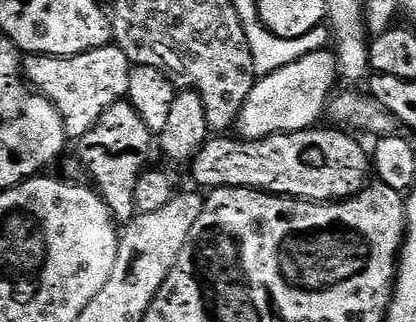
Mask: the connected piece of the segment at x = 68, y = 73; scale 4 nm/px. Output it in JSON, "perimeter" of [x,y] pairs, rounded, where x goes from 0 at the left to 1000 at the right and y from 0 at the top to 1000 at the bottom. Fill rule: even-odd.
{"perimeter":[[[281,137],[161,180],[67,168],[53,196],[53,227],[65,258],[137,335],[154,373],[161,432],[168,435],[202,425],[260,335],[305,301],[315,214],[308,174],[298,174]]]}

